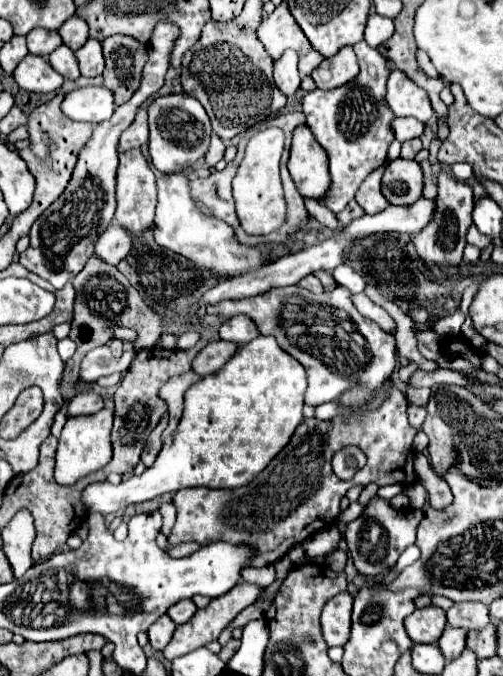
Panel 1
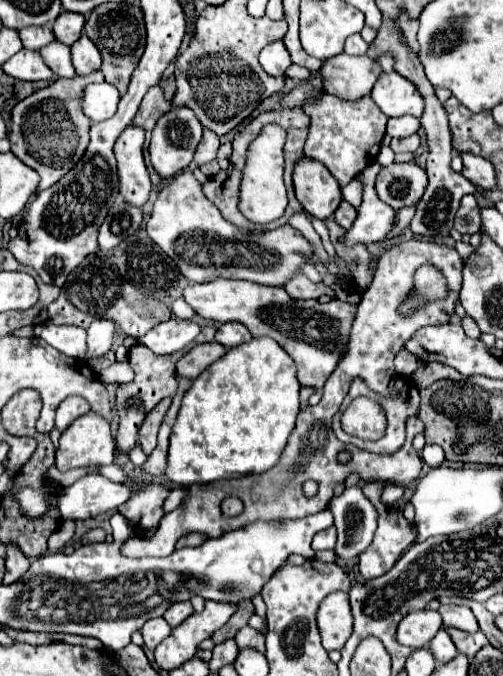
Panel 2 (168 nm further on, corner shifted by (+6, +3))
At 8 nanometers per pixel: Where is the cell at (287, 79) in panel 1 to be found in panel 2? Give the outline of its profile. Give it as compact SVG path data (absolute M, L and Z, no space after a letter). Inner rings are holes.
M279 40L263 48L263 52L259 54L259 62L267 74L277 78L277 76L285 76L287 68L291 66L291 56L283 46L283 42Z

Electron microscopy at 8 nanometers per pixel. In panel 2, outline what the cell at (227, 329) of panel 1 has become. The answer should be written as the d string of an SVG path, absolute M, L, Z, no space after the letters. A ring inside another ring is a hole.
M225 322L219 326L217 334L215 334L215 342L223 344L225 348L233 348L233 346L239 346L239 344L245 344L249 342L253 336L249 334L249 330L239 324L239 322Z

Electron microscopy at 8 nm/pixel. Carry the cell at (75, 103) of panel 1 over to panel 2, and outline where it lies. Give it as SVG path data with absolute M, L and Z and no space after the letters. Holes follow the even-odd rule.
M107 82L89 84L87 88L83 88L81 108L83 108L83 114L93 122L111 118L117 112L117 104L119 104L119 92L115 86Z

